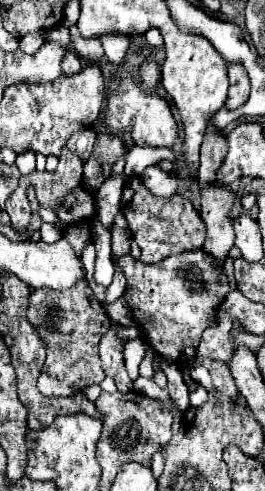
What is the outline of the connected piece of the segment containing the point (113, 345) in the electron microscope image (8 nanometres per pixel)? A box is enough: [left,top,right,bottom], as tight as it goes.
[99,324,133,392]

